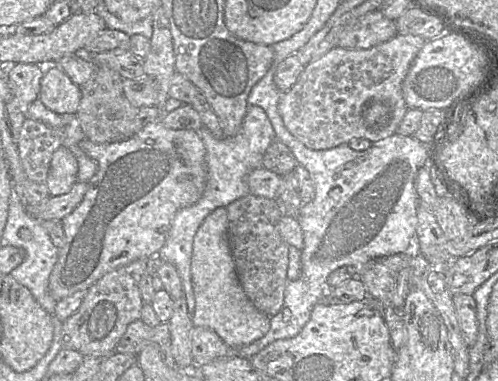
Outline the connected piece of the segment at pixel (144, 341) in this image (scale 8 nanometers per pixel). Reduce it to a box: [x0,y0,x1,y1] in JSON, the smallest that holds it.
[115,319,169,355]

